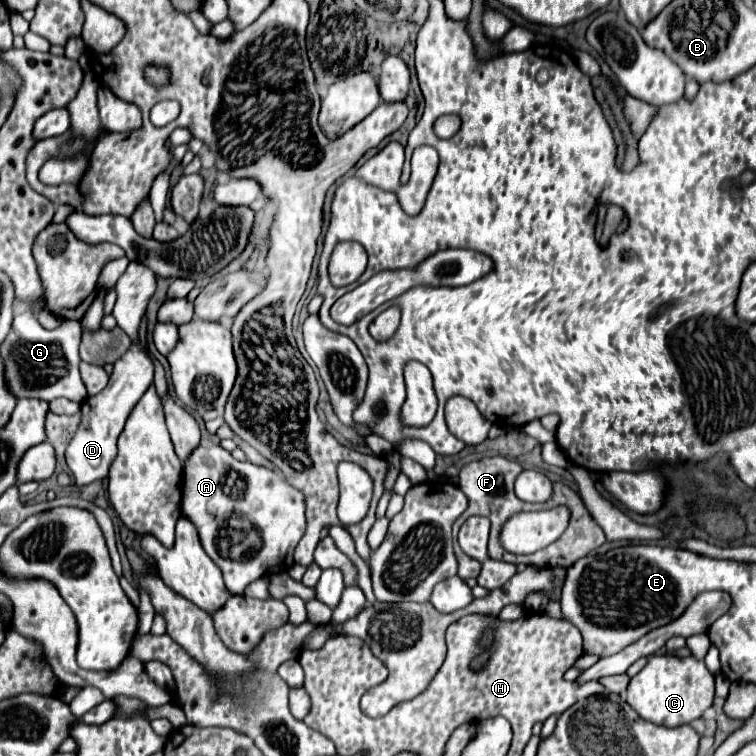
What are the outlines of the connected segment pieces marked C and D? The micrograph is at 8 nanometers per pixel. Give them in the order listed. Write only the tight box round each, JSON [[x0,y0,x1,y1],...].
[[627,654,715,726],[65,316,155,486]]

